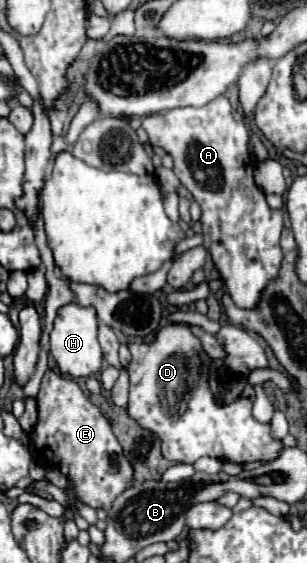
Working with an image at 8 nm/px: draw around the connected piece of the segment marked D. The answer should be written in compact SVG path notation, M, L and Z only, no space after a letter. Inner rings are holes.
M167 325L157 333L153 343L131 343L129 351L133 359L127 365L131 379L127 411L143 429L159 435L163 457L193 465L199 457L209 455L243 465L249 461L267 463L279 455L281 441L271 437L269 425L261 425L253 419L249 399L239 397L225 407L215 403L205 373L211 361L203 355L201 343L189 325Z

